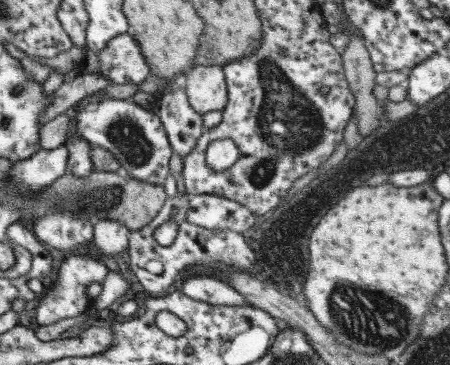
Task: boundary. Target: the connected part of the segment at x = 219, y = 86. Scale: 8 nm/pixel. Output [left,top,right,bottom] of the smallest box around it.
[183,65,227,117]

